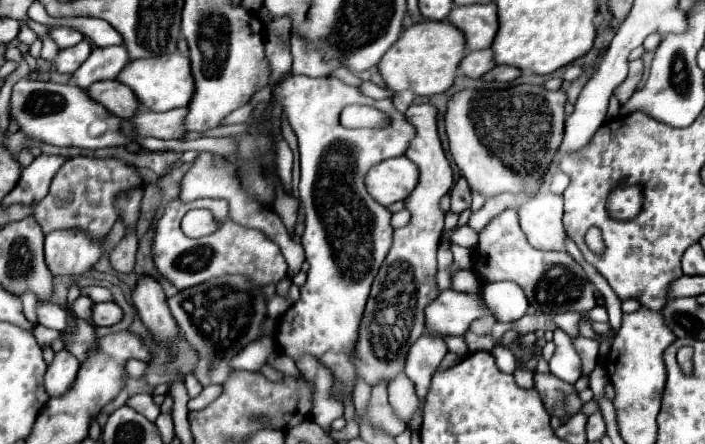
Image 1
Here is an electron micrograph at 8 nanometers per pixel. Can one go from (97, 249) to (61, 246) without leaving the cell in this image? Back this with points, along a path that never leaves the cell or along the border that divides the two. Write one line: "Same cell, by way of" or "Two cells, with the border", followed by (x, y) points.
Same cell, by way of (82, 241)

